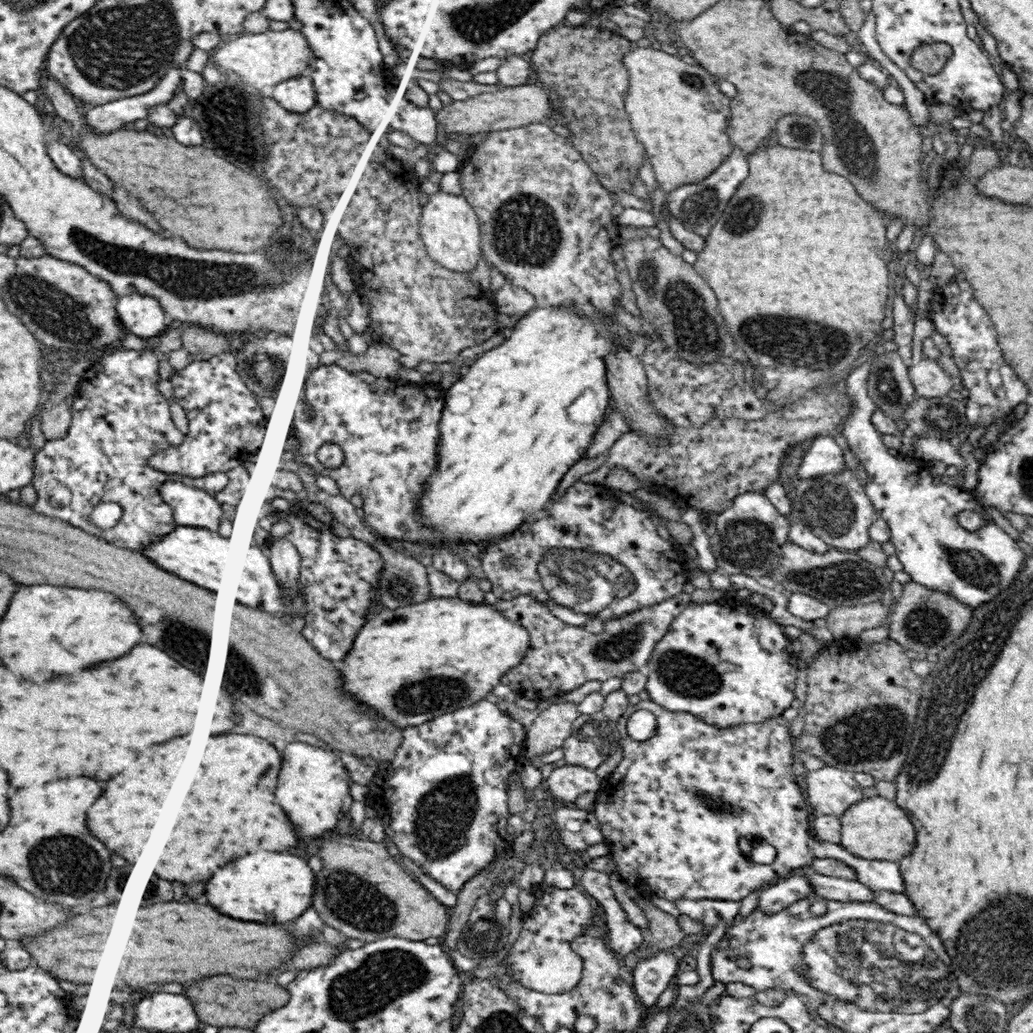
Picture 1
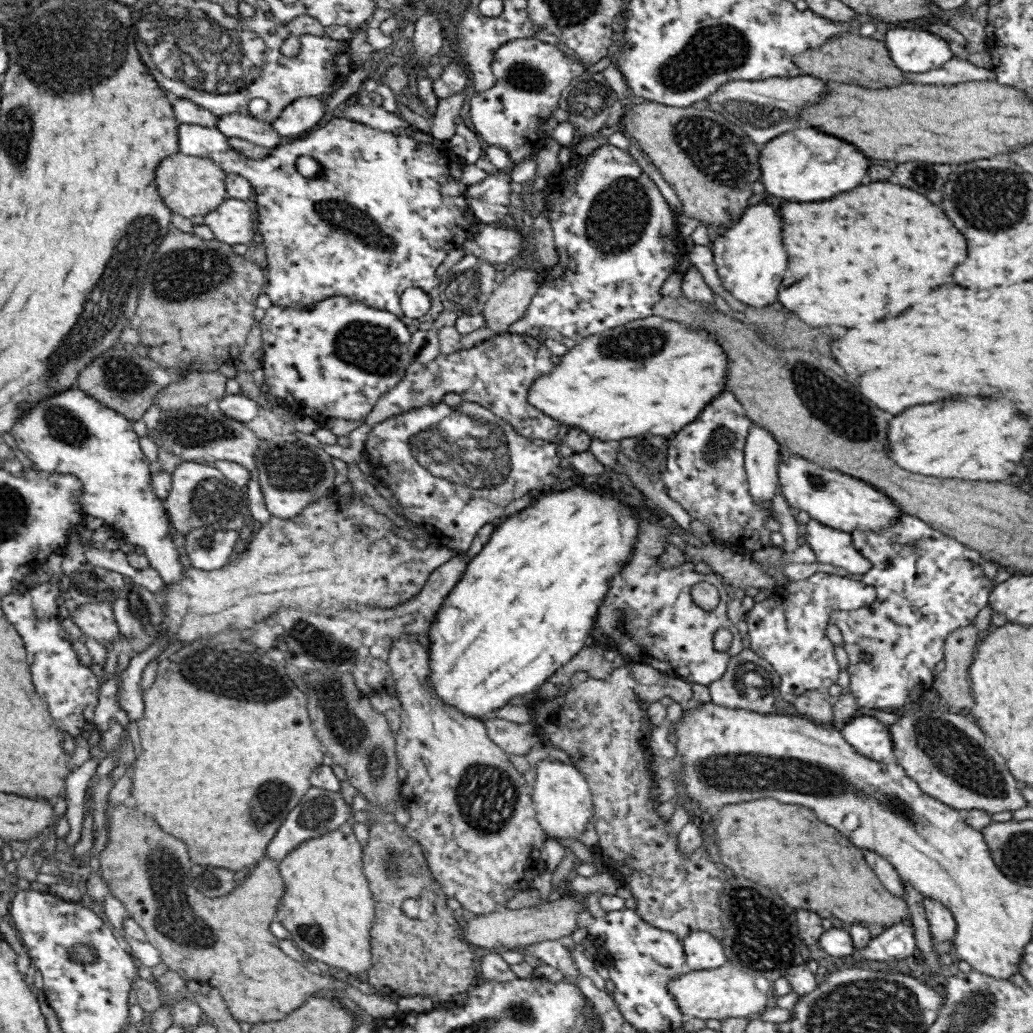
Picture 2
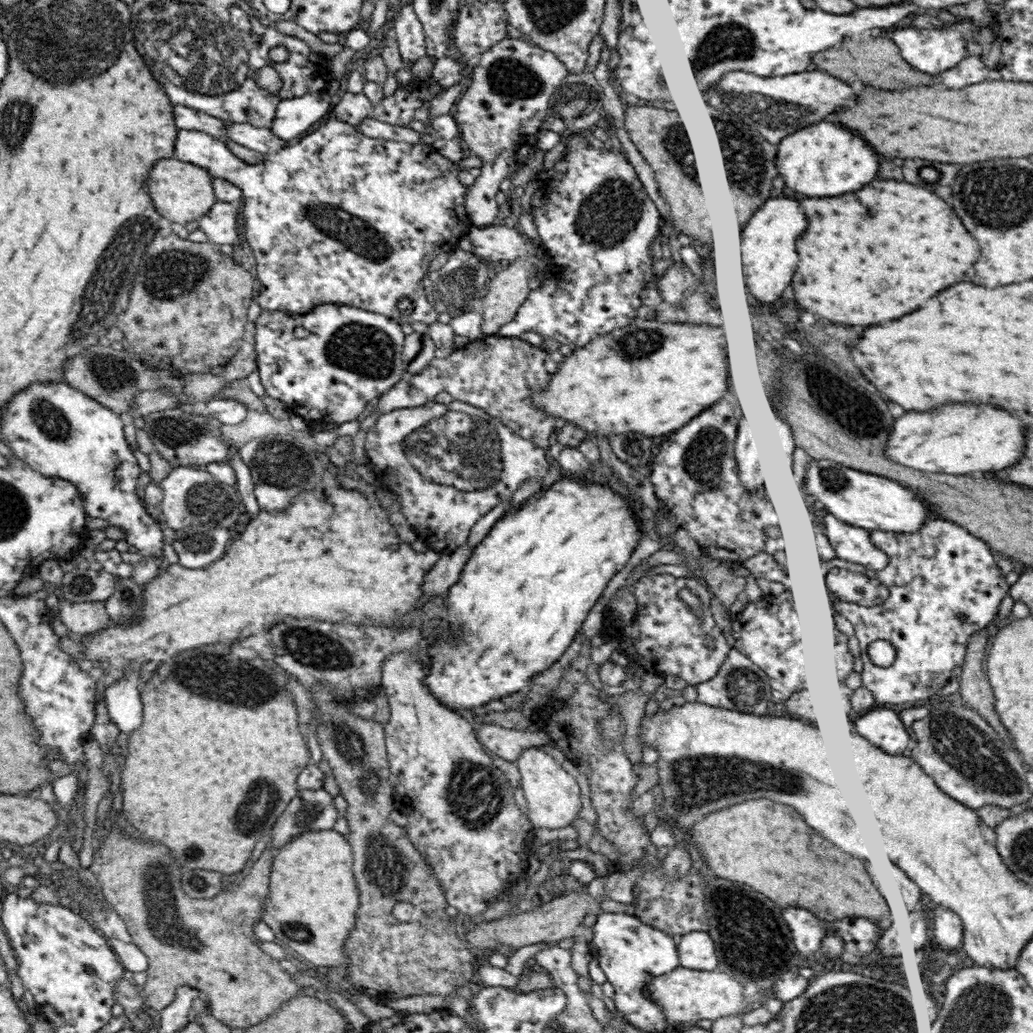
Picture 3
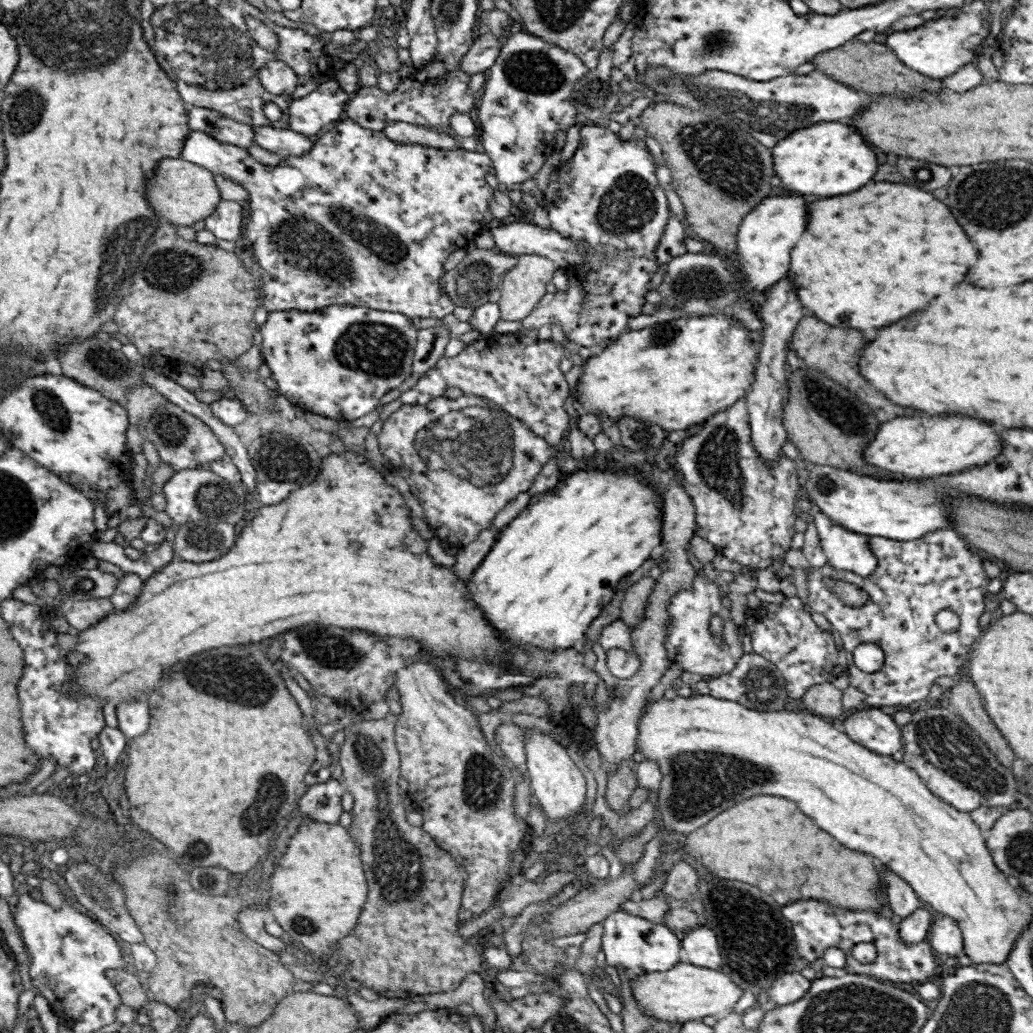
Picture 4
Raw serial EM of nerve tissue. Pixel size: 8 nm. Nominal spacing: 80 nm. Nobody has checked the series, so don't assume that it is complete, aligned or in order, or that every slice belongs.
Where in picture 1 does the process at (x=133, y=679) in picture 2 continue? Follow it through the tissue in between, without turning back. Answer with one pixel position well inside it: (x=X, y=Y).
(x=970, y=565)

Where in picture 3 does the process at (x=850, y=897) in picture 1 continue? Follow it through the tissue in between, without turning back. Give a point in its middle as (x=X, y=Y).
(x=261, y=141)

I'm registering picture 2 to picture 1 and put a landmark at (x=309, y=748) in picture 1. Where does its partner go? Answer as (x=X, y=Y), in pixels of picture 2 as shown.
(x=747, y=304)

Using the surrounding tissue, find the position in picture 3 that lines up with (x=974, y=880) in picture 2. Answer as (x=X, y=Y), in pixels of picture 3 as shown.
(x=981, y=878)

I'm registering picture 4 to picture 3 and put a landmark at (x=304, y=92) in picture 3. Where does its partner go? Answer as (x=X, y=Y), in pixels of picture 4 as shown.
(x=316, y=89)

